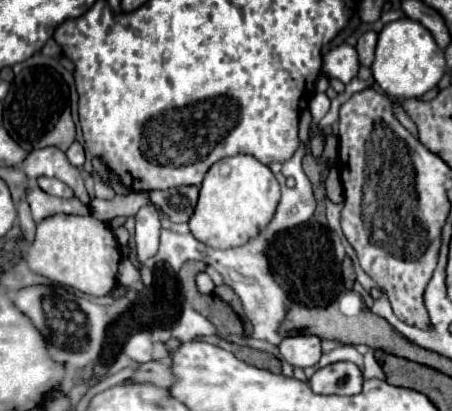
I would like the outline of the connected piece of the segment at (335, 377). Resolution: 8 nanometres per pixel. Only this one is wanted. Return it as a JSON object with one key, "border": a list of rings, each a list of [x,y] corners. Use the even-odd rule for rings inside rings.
{"border":[[[333,363],[317,369],[309,383],[321,395],[355,395],[361,391],[363,375],[353,363]]]}

